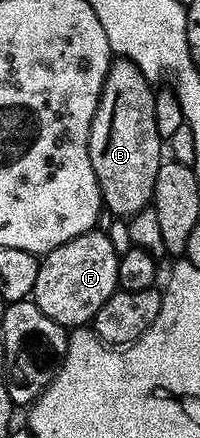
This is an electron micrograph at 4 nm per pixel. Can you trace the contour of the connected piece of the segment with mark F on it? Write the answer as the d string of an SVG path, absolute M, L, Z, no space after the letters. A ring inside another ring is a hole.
M93 229L66 241L66 245L58 245L58 249L49 251L40 259L38 277L34 280L34 289L30 296L33 303L50 317L50 321L60 324L65 329L75 329L91 324L92 318L106 305L106 301L118 289L118 265L120 255L108 235L103 235L100 229Z

